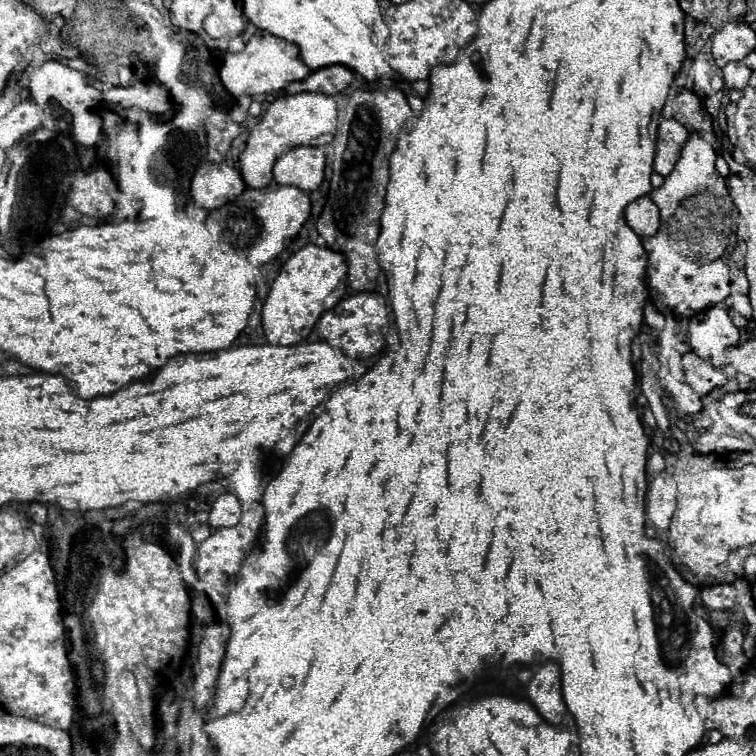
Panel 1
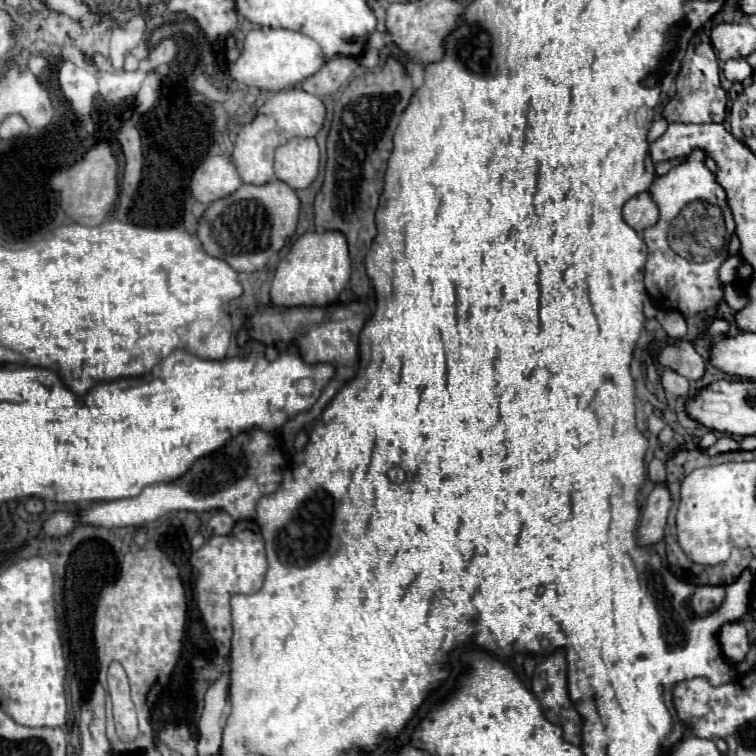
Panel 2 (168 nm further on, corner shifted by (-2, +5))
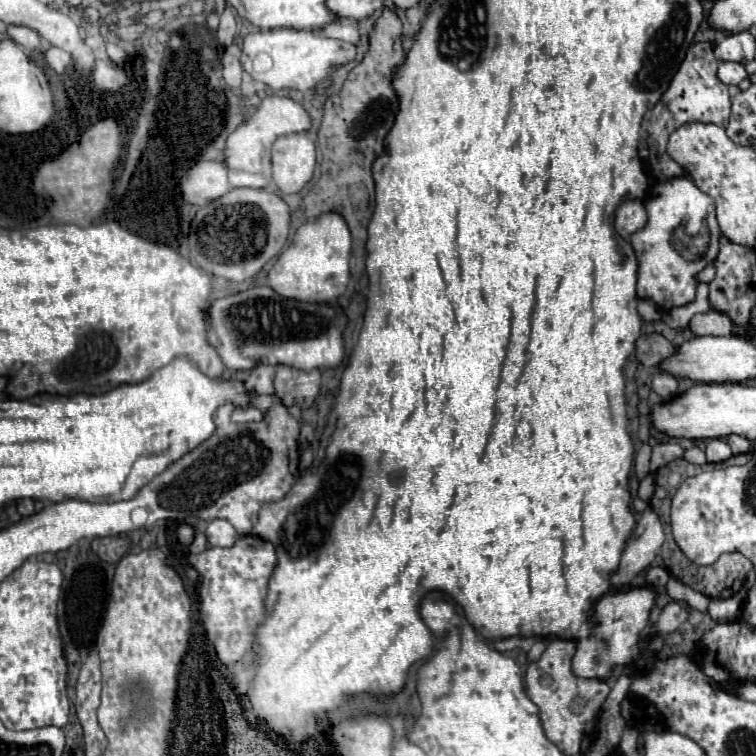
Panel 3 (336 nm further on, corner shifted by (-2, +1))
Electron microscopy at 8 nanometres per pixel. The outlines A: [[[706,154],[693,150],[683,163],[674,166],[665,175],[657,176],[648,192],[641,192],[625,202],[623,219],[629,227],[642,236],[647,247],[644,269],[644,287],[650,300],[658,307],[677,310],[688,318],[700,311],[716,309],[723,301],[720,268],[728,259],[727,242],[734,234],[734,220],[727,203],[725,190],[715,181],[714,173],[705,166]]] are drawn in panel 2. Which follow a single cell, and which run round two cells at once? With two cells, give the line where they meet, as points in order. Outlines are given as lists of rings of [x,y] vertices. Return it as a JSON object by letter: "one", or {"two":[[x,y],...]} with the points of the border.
{"A":{"two":[[649,192],[658,209],[658,218],[641,233],[642,235]]}}

